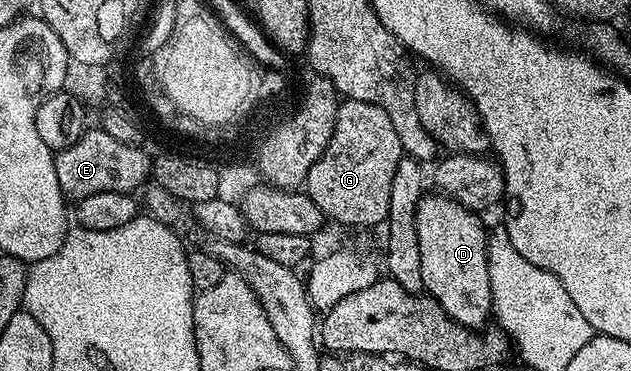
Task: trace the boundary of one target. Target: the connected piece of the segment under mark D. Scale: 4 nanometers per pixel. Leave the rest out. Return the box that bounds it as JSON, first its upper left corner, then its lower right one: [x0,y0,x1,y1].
[416,195,493,329]

